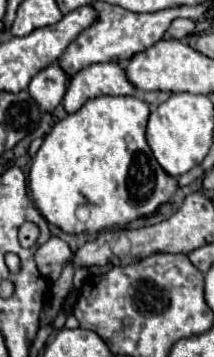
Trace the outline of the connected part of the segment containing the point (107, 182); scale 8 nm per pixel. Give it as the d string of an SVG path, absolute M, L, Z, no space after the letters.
M95 97L51 129L35 153L29 171L31 197L47 223L69 235L99 233L107 227L123 227L139 217L151 215L175 195L179 187L177 179L163 171L145 141L147 117L149 105L139 97Z

